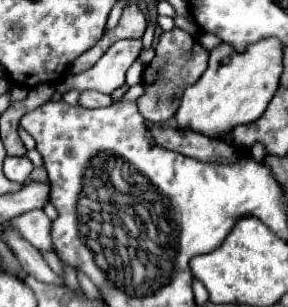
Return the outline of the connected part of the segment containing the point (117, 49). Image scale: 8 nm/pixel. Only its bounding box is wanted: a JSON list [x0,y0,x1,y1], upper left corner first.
[55,40,141,94]

